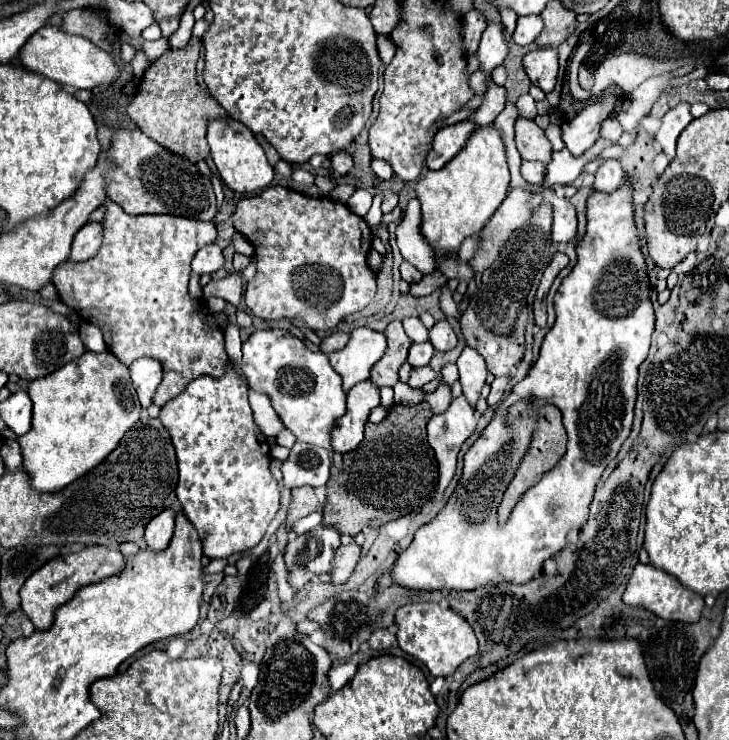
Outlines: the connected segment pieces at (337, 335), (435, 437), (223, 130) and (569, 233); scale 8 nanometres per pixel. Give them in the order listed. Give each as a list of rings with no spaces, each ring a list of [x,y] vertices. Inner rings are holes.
[[[333,332],[327,338],[323,338],[323,342],[321,342],[319,348],[321,348],[323,354],[331,354],[335,350],[341,350],[347,344],[347,340],[349,340],[347,332]]]
[[[459,396],[451,402],[447,412],[433,416],[427,424],[429,446],[435,452],[439,464],[439,482],[435,490],[435,498],[443,498],[445,488],[451,484],[455,476],[457,454],[463,442],[475,432],[477,420],[473,408],[467,404],[465,396]]]
[[[221,118],[221,120],[213,120],[207,128],[207,142],[211,146],[211,158],[219,170],[221,180],[227,184],[227,188],[231,188],[233,192],[241,192],[241,194],[249,194],[261,188],[267,188],[269,182],[273,180],[273,166],[267,162],[263,148],[259,146],[259,142],[255,140],[253,132],[233,120],[233,118]]]
[[[541,186],[533,190],[541,190],[539,194],[553,208],[553,232],[551,232],[553,242],[571,242],[577,234],[577,216],[573,204],[565,198],[557,198],[553,190],[543,190]]]

